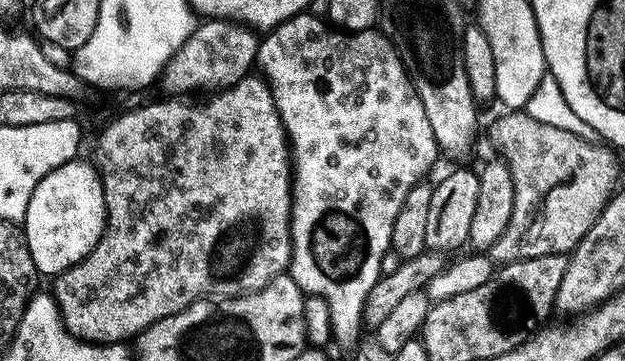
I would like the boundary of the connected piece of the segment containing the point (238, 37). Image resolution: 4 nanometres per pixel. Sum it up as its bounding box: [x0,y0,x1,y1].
[159,19,258,94]

